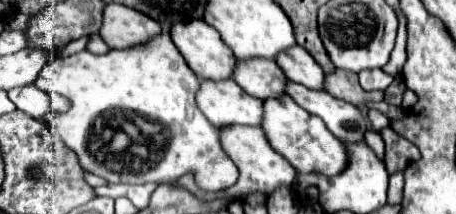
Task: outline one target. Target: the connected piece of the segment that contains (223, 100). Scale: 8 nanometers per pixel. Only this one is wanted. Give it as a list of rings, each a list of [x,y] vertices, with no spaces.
[[[225,79],[219,83],[203,81],[201,91],[197,91],[197,105],[203,111],[203,115],[213,123],[215,127],[227,127],[227,125],[261,125],[263,121],[263,101],[247,95],[233,79]]]

